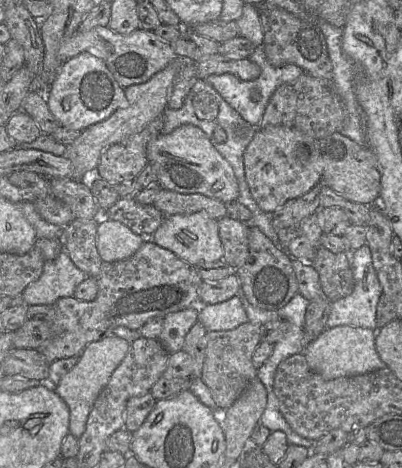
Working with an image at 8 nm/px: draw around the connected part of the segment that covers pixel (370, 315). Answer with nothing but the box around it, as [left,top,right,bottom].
[327,245,382,330]

